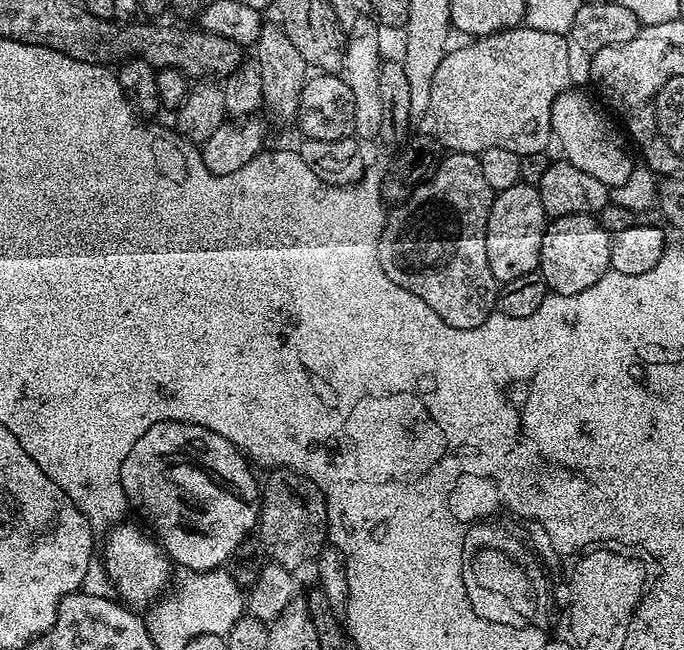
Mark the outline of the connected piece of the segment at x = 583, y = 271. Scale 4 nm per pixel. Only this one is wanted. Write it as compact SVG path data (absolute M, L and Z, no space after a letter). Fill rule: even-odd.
M595 215L583 216L557 216L549 223L542 238L542 254L540 255L539 272L544 275L549 289L557 296L580 296L582 290L595 288L596 283L604 279L605 274L612 267L610 250L612 249L612 236L599 224Z

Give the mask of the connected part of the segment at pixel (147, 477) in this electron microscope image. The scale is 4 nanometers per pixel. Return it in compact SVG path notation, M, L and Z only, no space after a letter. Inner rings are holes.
M167 420L150 426L150 430L146 430L146 434L142 434L142 438L138 438L138 442L134 442L134 447L130 450L130 454L126 454L126 462L122 462L120 473L122 474L124 493L128 495L129 505L133 509L137 508L148 519L149 525L147 524L147 527L154 533L155 539L165 553L175 563L177 560L182 566L181 569L190 572L214 572L223 569L227 565L224 563L231 556L235 557L239 553L241 542L249 539L257 527L260 518L261 489L258 487L258 476L256 480L256 476L251 470L253 471L244 453L239 448L235 448L226 438L222 438L222 434L214 434L214 430L206 430L197 424L183 424L182 422Z

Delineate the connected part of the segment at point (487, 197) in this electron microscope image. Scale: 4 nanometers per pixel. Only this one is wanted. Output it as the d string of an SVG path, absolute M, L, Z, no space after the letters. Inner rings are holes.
M452 152L446 156L431 173L427 181L428 189L421 194L420 200L413 199L407 206L387 213L378 242L378 258L390 282L398 282L402 290L410 290L410 294L422 298L422 302L426 302L426 306L430 306L430 310L442 318L442 322L470 330L482 326L482 322L496 312L498 281L490 270L490 258L486 258L486 226L494 193L482 174L477 153Z

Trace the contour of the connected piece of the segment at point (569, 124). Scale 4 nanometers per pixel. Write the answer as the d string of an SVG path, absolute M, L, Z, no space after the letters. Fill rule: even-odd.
M572 91L563 92L552 107L552 134L555 143L560 143L560 148L564 151L561 152L563 159L578 166L578 170L598 178L598 182L602 182L610 190L622 186L622 182L630 178L634 161L628 153L629 145L621 129L616 129L582 93Z

